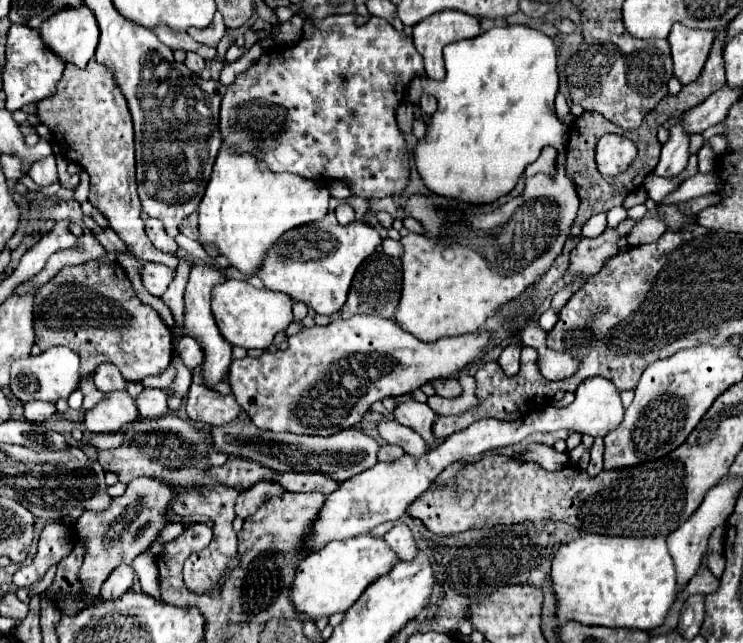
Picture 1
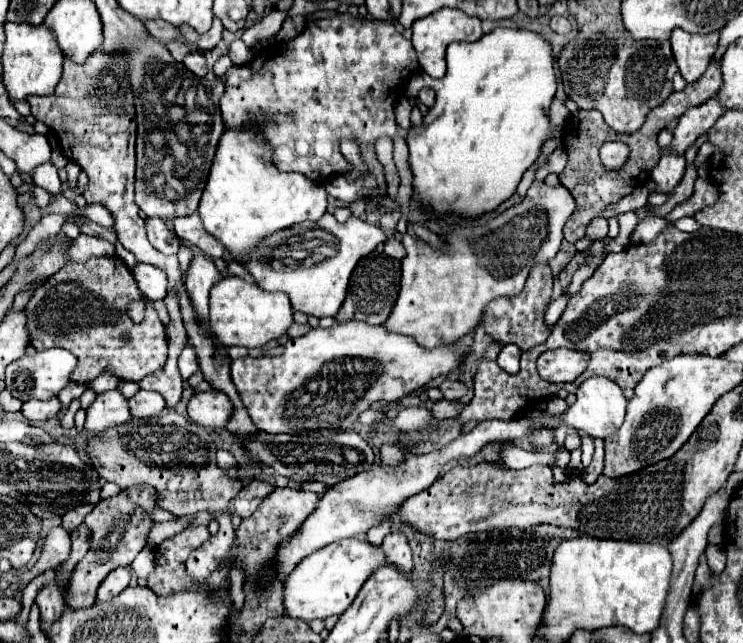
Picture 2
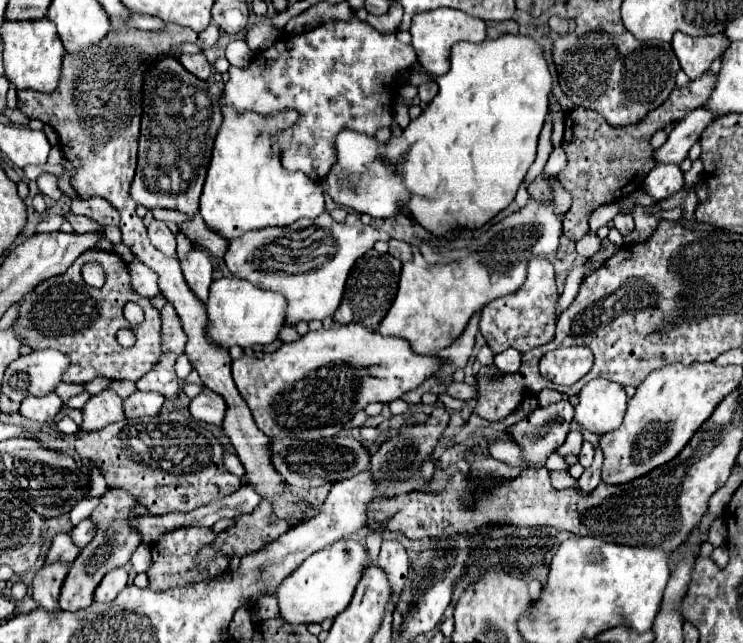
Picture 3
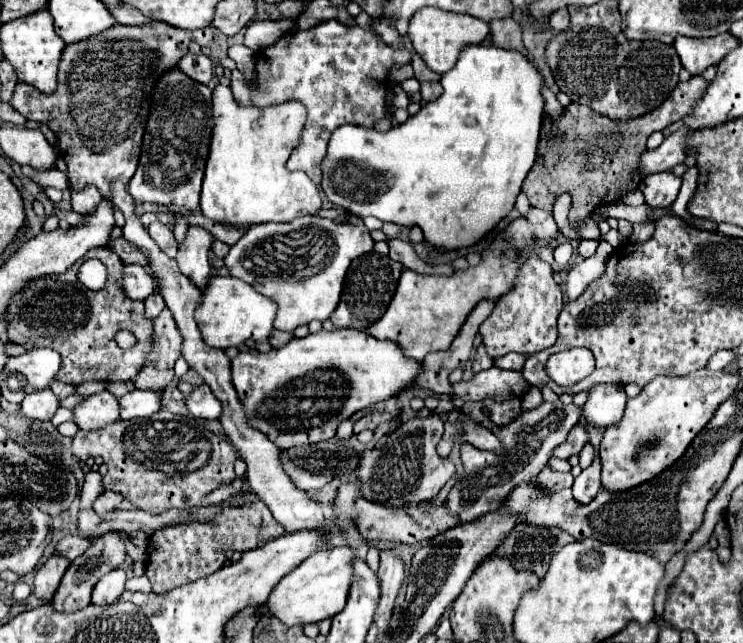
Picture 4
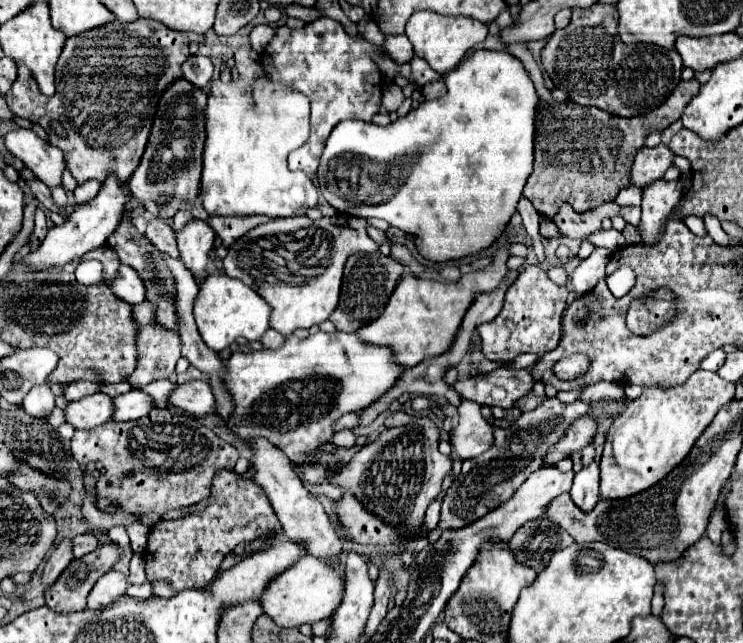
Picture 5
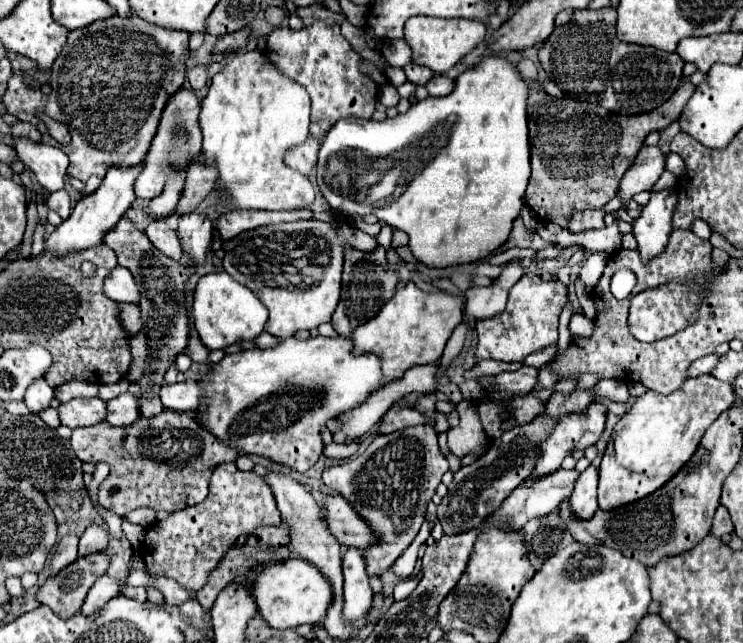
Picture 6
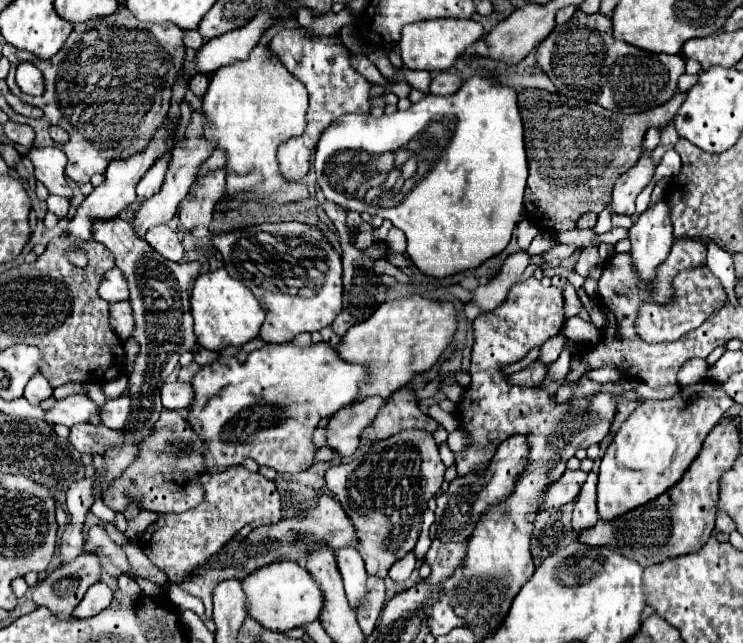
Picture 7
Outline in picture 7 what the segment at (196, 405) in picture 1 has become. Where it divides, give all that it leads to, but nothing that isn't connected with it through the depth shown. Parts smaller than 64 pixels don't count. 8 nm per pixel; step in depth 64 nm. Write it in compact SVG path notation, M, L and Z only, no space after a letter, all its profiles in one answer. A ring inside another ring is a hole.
M190 382L164 384L160 390L160 398L162 406L168 410L186 410L186 406L190 406L190 402L194 400L192 384Z

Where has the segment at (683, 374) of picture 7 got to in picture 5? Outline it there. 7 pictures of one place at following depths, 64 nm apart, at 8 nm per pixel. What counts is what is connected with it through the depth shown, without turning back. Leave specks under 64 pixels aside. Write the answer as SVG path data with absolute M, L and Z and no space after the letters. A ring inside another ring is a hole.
M716 350L716 352L710 352L702 362L700 362L700 368L702 370L710 370L710 372L716 372L726 360L726 352L724 350Z

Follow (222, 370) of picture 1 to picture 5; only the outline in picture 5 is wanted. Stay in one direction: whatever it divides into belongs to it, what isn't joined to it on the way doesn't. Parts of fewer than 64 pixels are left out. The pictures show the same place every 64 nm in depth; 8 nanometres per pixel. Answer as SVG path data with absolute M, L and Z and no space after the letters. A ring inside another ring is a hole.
M194 218L178 232L180 260L198 278L198 282L204 280L204 266L208 262L212 246L214 246L214 230L204 220Z

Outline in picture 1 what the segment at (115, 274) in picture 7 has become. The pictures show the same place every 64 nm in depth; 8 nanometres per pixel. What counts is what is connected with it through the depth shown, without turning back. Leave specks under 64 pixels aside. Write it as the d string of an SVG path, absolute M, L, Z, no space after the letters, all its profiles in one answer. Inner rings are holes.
M146 262L142 266L142 284L156 298L160 298L164 294L164 290L172 282L172 278L174 278L174 272L170 268L166 268L164 264Z

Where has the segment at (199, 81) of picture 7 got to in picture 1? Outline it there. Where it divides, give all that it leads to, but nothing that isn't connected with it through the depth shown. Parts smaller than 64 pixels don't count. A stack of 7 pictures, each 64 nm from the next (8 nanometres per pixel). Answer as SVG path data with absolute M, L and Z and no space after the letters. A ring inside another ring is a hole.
M188 52L188 56L186 56L186 62L184 62L192 72L196 72L196 74L200 74L204 68L206 68L206 62L204 62L204 58L202 56L198 56L196 52Z

